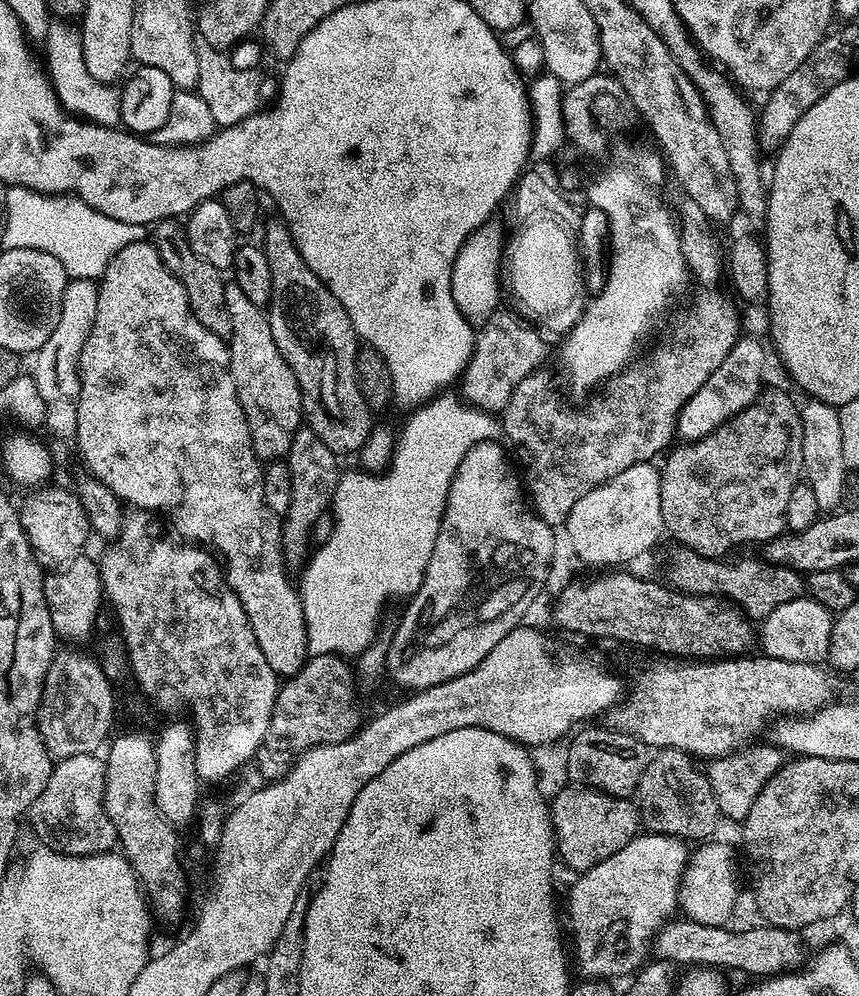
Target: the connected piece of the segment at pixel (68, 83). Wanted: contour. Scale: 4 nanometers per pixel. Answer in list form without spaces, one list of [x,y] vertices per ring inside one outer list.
[[[52,22],[48,26],[46,71],[51,79],[52,89],[71,115],[93,124],[115,128],[121,123],[120,93],[113,85],[103,84],[94,79],[90,70],[86,70],[84,51],[80,45],[80,32],[72,29],[71,26],[73,25],[68,22]]]

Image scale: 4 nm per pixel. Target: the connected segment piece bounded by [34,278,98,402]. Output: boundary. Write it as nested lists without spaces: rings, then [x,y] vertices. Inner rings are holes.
[[[69,279],[66,294],[62,298],[62,314],[58,318],[58,326],[54,326],[54,334],[46,338],[46,342],[34,356],[36,360],[34,389],[45,402],[68,399],[71,401],[80,395],[80,355],[82,346],[86,346],[86,338],[90,338],[94,314],[98,314],[97,281]]]

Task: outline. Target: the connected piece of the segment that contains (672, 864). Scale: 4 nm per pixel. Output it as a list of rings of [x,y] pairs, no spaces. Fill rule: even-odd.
[[[657,832],[637,834],[618,854],[610,854],[598,866],[587,868],[575,877],[568,892],[568,924],[572,927],[570,944],[576,947],[574,964],[588,978],[631,977],[637,973],[650,956],[653,937],[664,924],[677,915],[680,903],[679,890],[684,870],[688,865],[690,848],[681,837],[663,836]]]

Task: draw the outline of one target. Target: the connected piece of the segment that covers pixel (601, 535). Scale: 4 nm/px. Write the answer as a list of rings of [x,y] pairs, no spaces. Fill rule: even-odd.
[[[655,463],[635,464],[574,502],[566,529],[578,559],[588,564],[604,564],[600,566],[624,566],[627,560],[638,559],[659,542],[665,531],[660,475],[661,469]]]

